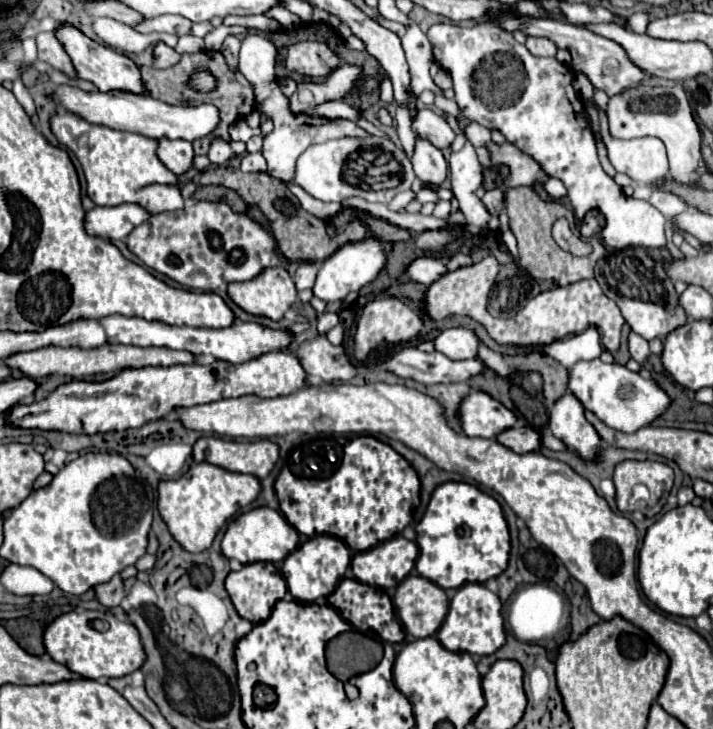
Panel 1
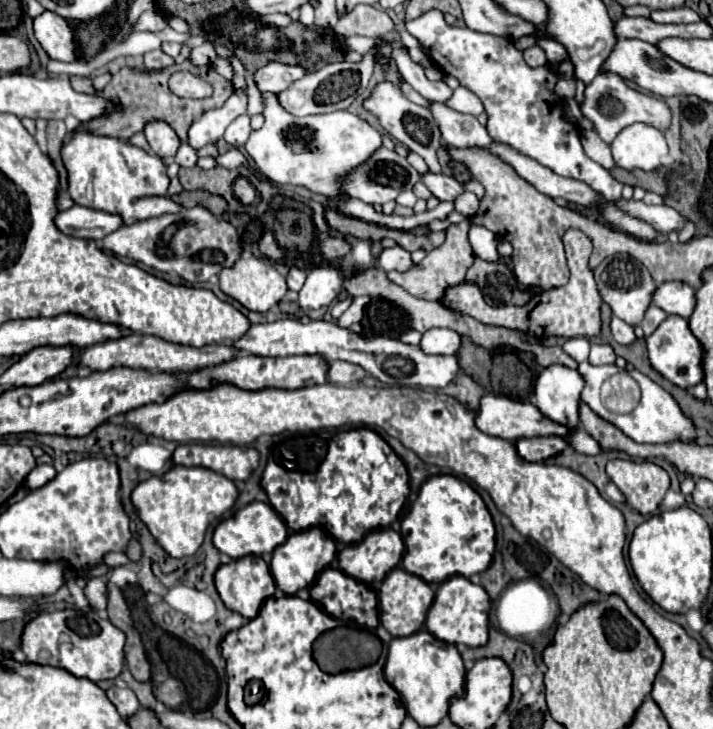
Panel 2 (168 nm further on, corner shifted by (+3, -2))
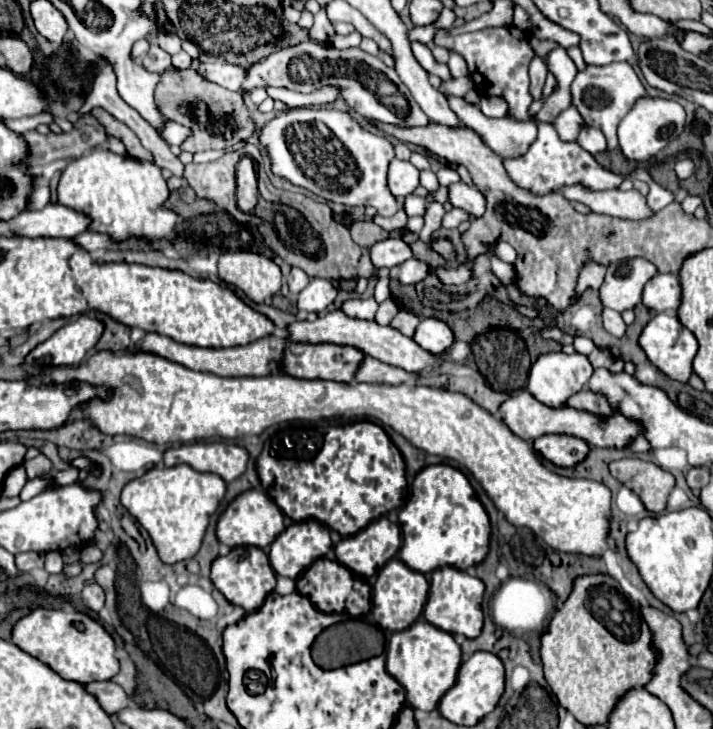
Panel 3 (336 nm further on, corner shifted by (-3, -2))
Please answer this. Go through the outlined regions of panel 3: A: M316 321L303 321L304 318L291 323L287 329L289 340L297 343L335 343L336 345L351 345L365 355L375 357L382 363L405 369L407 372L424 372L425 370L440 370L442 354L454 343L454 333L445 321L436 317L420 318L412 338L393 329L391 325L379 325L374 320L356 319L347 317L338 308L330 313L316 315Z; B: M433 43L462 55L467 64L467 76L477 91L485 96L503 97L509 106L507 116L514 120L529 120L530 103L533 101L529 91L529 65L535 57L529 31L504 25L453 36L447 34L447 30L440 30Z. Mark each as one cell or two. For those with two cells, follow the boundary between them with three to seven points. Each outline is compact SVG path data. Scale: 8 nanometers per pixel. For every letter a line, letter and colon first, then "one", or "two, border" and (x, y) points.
A: two, border (410, 338), (413, 338), (429, 352), (436, 353), (439, 356)
B: one

